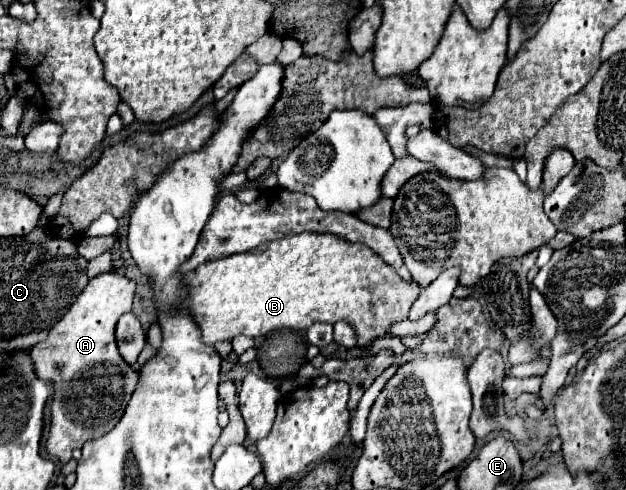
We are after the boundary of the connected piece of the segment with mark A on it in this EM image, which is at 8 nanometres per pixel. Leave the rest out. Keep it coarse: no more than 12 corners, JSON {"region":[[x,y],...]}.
{"region":[[89,280],[31,348],[53,382],[45,448],[75,446],[123,416],[137,372],[115,324],[135,282]]}

